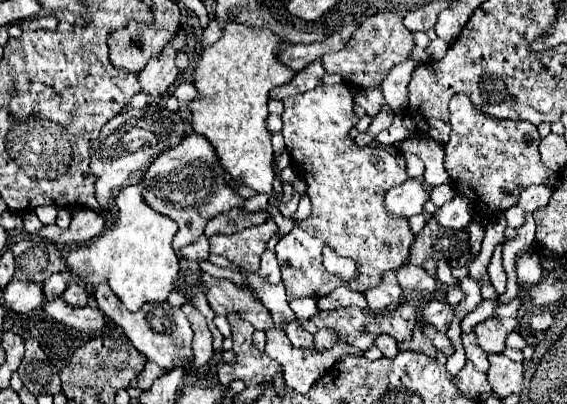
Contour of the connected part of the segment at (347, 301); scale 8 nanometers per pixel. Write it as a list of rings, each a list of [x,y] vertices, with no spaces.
[[[345,286],[333,290],[331,294],[327,294],[327,296],[323,296],[319,300],[319,308],[321,310],[337,310],[337,308],[347,308],[347,306],[357,306],[357,308],[369,310],[365,294],[353,292],[353,290],[345,288]]]

